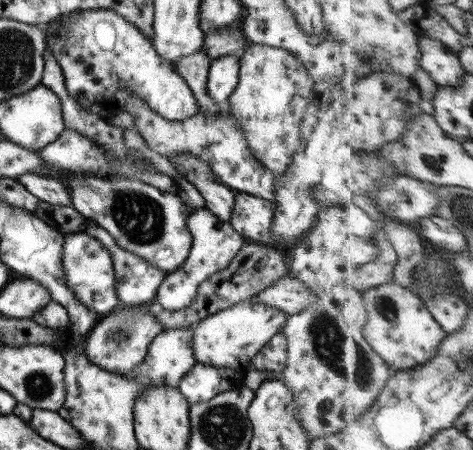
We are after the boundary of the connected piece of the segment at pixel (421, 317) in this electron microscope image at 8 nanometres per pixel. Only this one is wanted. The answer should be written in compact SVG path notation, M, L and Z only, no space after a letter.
M392 281L364 291L364 296L369 309L369 323L365 328L366 338L370 346L374 347L390 366L398 367L400 371L414 372L438 356L442 343L445 343L450 334L442 328L435 315L414 290Z

